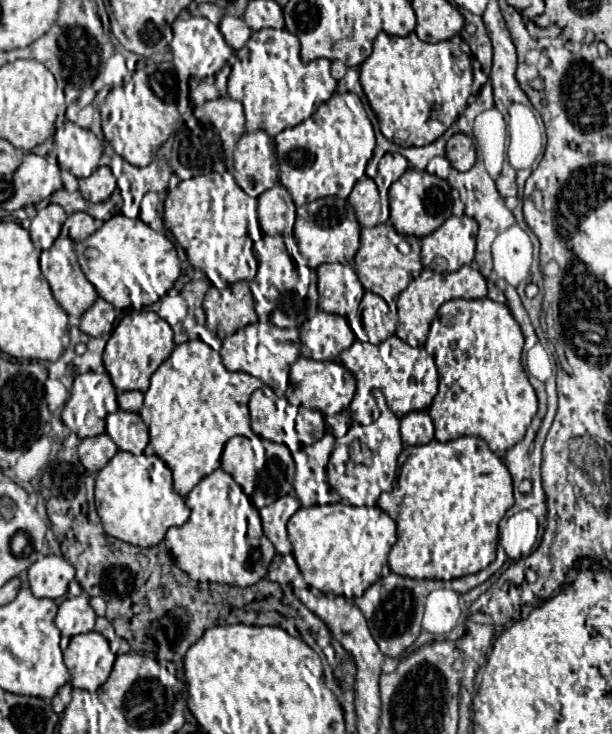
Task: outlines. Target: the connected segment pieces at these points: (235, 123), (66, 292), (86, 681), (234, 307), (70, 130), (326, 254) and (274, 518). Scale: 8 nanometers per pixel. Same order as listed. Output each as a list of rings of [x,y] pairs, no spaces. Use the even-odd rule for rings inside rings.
[[[220,97],[194,108],[193,113],[200,123],[212,121],[224,141],[224,161],[228,161],[226,167],[228,171],[232,171],[232,151],[236,147],[236,141],[244,135],[244,111],[240,101]]]
[[[58,237],[50,249],[41,253],[39,263],[42,275],[45,279],[48,279],[56,301],[60,303],[60,307],[68,315],[74,315],[74,317],[84,315],[92,307],[92,303],[98,299],[96,287],[84,277],[84,273],[82,273],[82,269],[78,265],[76,243],[70,237]]]
[[[96,631],[72,637],[64,651],[64,663],[72,675],[72,687],[94,693],[108,679],[116,656],[108,641]]]
[[[245,281],[229,285],[224,291],[211,286],[204,298],[203,309],[206,327],[220,339],[258,321],[254,297]]]
[[[66,121],[54,135],[60,169],[68,169],[72,175],[90,177],[102,157],[102,141],[88,129]]]
[[[324,197],[298,207],[296,243],[312,269],[316,269],[322,263],[352,263],[360,245],[360,225],[354,217],[352,207],[340,197]]]
[[[290,495],[280,497],[272,505],[260,509],[264,535],[272,541],[272,545],[276,547],[276,553],[280,553],[280,555],[292,553],[292,545],[290,545],[288,535],[286,535],[286,523],[298,509],[300,509],[300,501],[296,497],[290,497]]]

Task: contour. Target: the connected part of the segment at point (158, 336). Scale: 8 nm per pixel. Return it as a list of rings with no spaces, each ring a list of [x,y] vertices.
[[[133,311],[118,323],[108,339],[104,349],[104,367],[118,391],[138,389],[144,393],[150,385],[152,373],[164,359],[170,357],[172,349],[172,327],[164,319],[160,319],[154,311]]]

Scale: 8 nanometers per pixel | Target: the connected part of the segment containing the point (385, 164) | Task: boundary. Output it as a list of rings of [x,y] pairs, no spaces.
[[[386,153],[378,165],[378,173],[374,181],[378,187],[381,198],[380,223],[389,219],[389,197],[388,192],[391,184],[402,177],[402,173],[409,168],[409,162],[400,153]]]

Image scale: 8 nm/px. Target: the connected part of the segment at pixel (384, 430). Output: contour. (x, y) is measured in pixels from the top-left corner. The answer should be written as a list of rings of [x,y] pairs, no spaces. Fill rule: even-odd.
[[[376,393],[376,403],[380,407],[380,417],[372,421],[368,427],[360,423],[352,423],[350,431],[336,439],[334,451],[332,451],[327,465],[328,484],[332,489],[342,495],[342,501],[356,505],[356,507],[374,507],[380,493],[390,491],[392,483],[398,473],[398,455],[402,451],[402,439],[400,439],[400,419],[388,409],[386,399],[382,393]],[[352,441],[362,441],[367,446],[363,454],[365,465],[357,465],[351,458]]]

